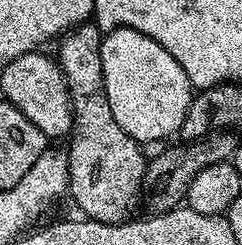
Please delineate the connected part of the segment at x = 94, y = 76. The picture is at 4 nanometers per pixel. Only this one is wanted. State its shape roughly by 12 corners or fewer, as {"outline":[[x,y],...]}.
{"outline":[[70,29],[68,196],[83,217],[135,215],[148,161],[112,116],[102,37]]}

